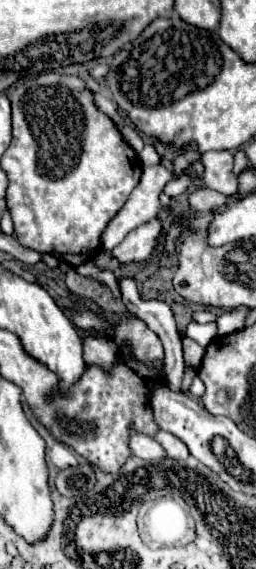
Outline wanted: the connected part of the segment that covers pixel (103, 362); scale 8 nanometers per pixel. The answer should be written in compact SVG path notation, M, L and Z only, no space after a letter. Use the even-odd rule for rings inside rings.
M95 333L83 335L83 359L87 365L101 365L103 369L109 369L117 353L119 347L111 339Z

